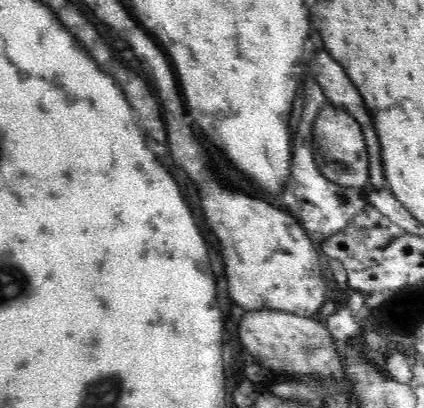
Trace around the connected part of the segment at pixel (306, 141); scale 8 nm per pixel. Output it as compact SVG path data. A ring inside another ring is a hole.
M308 78L304 82L304 114L298 124L298 132L294 136L294 146L292 146L292 183L294 184L295 197L297 198L296 215L298 221L314 241L323 241L336 234L341 228L353 219L353 216L366 205L370 204L367 197L356 187L346 188L338 183L333 183L324 177L320 169L316 166L314 152L312 152L312 126L320 110L329 104L322 87L314 78Z

